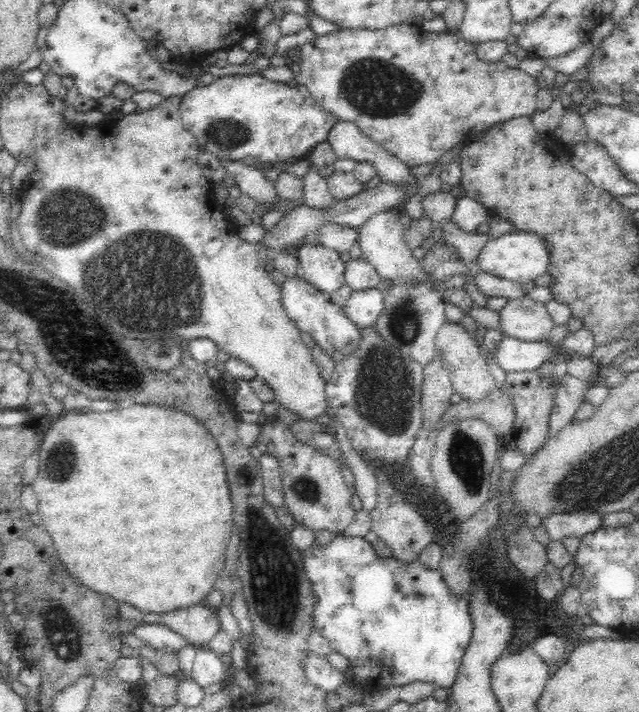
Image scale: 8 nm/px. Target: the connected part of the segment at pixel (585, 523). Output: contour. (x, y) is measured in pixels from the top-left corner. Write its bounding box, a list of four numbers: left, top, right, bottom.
[543,510,604,542]

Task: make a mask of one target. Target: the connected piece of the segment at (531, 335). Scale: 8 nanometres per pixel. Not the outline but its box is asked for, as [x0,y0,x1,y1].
[500,297,554,342]

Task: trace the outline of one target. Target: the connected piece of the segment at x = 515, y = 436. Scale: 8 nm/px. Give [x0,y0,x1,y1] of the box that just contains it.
[503,370,560,456]

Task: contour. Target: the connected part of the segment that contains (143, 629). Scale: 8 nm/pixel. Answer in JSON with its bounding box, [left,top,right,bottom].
[133,623,189,652]

